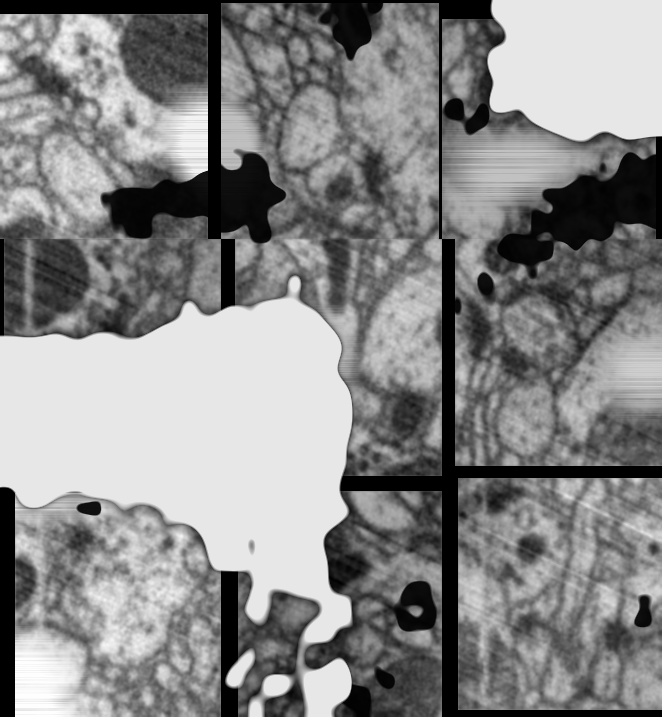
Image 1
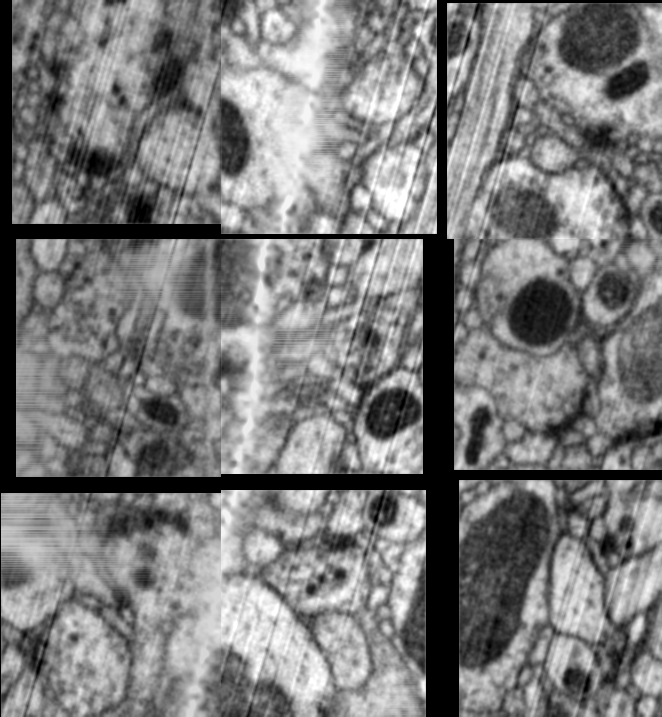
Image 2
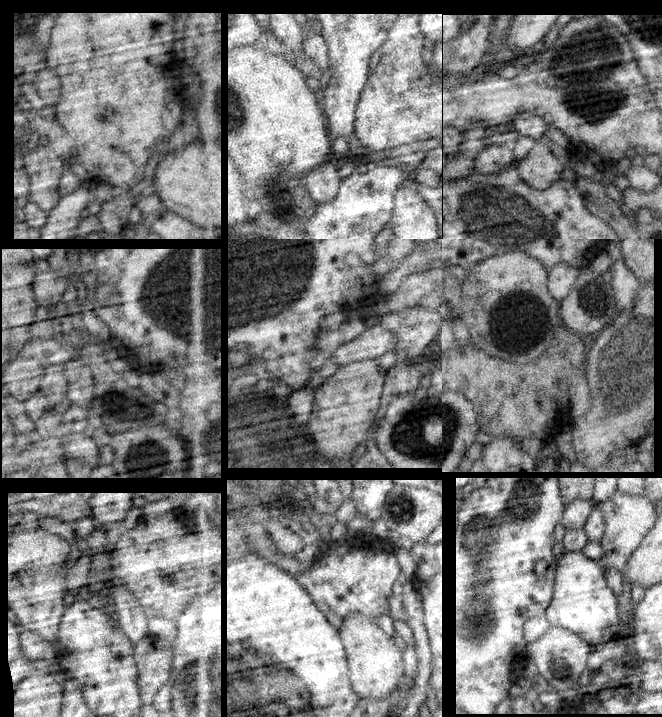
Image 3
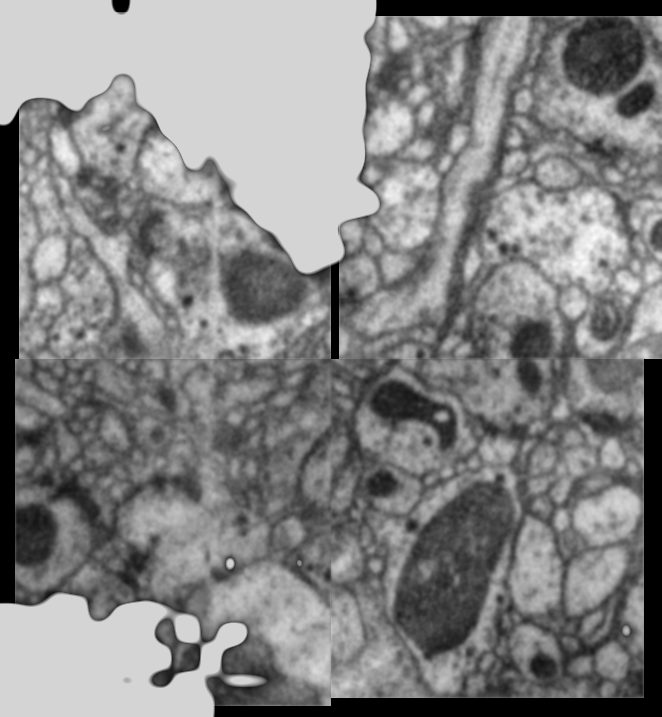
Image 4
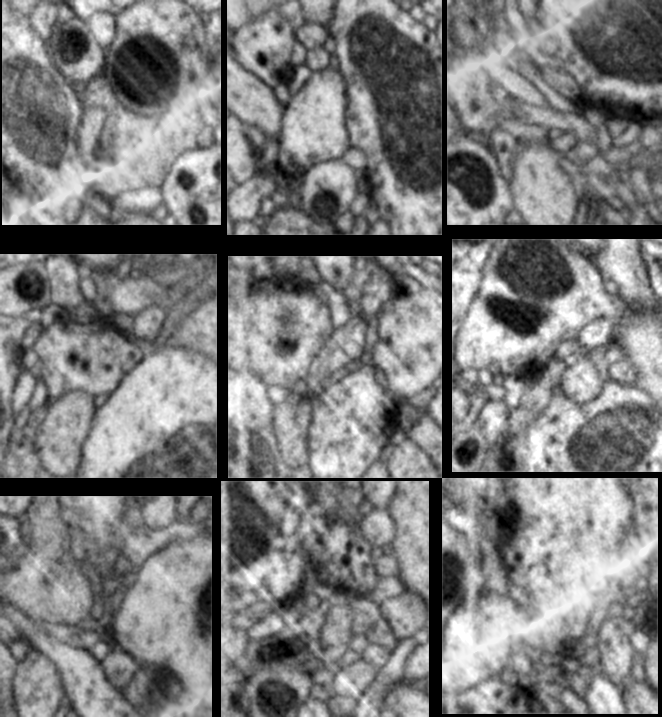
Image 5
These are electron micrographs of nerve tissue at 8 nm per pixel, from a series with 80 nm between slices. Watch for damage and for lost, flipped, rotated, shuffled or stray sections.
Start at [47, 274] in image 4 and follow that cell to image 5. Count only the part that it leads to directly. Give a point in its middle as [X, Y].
[606, 700]

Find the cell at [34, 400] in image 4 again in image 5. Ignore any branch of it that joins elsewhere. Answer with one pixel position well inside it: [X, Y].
[352, 681]

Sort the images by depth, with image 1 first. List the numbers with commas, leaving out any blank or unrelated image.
1, 3, 5, 2, 4

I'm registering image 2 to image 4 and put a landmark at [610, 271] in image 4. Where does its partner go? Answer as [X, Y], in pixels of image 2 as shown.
[616, 240]

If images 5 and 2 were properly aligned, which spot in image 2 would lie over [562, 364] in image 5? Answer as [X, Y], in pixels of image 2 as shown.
[567, 134]

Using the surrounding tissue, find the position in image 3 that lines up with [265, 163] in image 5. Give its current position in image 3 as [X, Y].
[626, 635]

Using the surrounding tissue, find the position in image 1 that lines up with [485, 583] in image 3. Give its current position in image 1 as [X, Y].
[407, 112]

